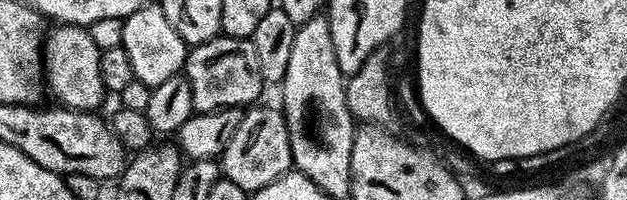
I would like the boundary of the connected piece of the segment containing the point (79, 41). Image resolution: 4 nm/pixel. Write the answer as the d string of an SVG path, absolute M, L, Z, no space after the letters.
M59 24L49 30L44 41L44 85L55 97L59 106L68 109L94 111L99 107L104 90L100 79L100 55L102 50L92 43L89 28L81 25Z

